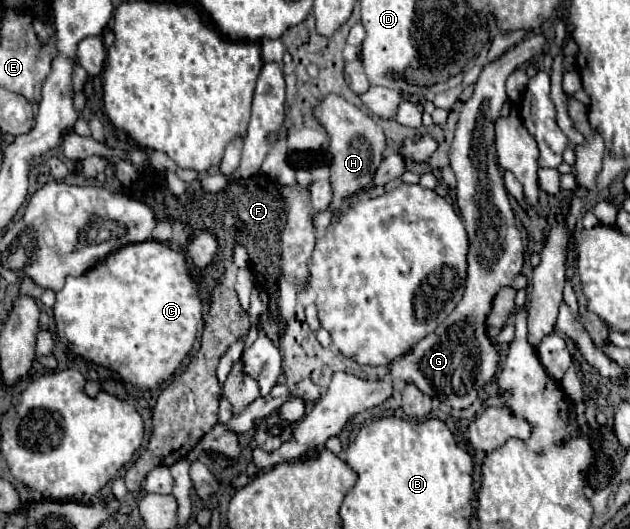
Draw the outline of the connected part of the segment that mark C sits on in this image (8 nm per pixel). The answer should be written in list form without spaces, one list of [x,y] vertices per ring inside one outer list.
[[[208,232],[196,234],[184,250],[174,250],[156,240],[146,240],[112,252],[104,262],[78,278],[68,276],[64,288],[56,292],[56,304],[52,308],[56,336],[66,340],[68,348],[84,360],[116,370],[122,380],[132,382],[138,388],[156,388],[160,382],[172,376],[186,358],[194,346],[198,322],[202,320],[202,302],[194,280],[188,276],[186,258],[190,258],[194,266],[206,268],[212,262],[216,248],[216,236]]]

